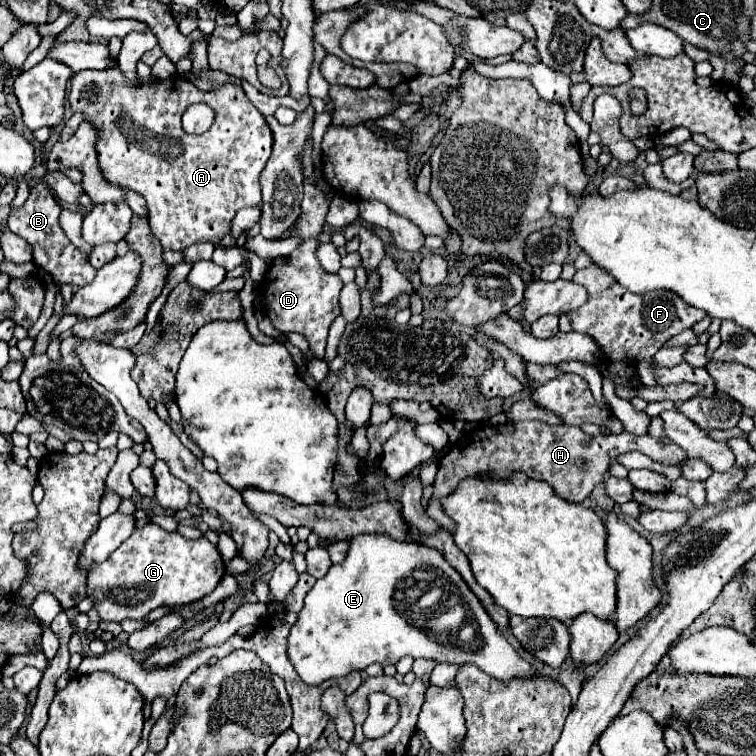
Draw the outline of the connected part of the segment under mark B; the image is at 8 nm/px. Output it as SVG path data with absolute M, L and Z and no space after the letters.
M37 183L35 187L31 187L31 193L25 205L19 211L13 211L9 215L9 229L15 235L23 237L29 245L33 245L33 263L45 269L55 283L59 285L71 283L75 287L83 287L89 281L93 281L97 271L89 265L87 257L75 245L71 245L71 241L67 239L65 231L59 225L59 217L61 217L59 201L53 197L47 183Z

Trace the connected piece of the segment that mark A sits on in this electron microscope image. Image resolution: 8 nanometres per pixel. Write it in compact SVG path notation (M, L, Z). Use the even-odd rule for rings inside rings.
M85 69L71 77L69 107L73 113L81 113L85 121L95 125L95 151L105 179L135 191L145 199L149 209L147 221L163 249L179 251L201 241L217 243L229 233L231 221L239 209L263 205L259 175L271 157L273 133L265 121L265 115L259 113L239 85L221 85L211 91L201 91L183 75L151 81L137 77L135 85L131 85L121 69ZM201 101L211 101L215 121L207 133L189 135L181 127L181 115L189 105Z

